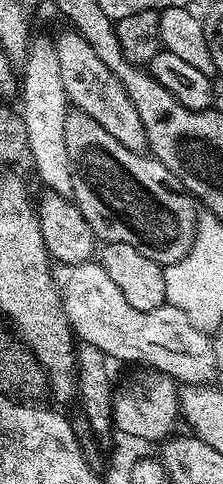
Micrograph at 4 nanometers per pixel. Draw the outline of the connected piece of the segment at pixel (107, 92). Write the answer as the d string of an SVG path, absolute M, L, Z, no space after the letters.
M67 29L54 39L56 58L60 63L61 80L67 91L69 102L79 107L85 118L96 121L105 131L112 133L120 145L139 153L147 150L144 122L140 119L136 105L133 104L124 85L113 75L112 70L96 57L96 52L88 41L75 29Z

